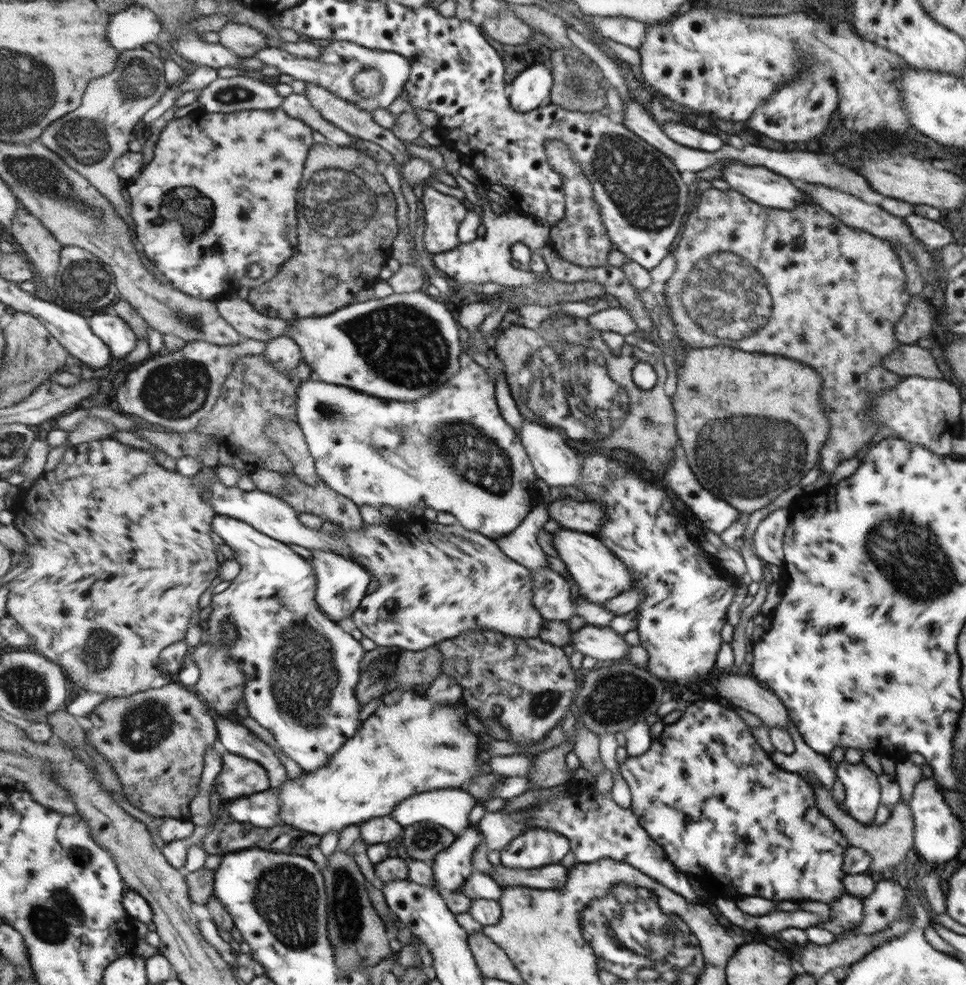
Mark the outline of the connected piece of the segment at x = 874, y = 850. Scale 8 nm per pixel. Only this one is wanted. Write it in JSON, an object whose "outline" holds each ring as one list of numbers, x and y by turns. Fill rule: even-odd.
{"outline":[[806,777,806,780,812,782,812,786,816,786,816,798,820,798,820,810,824,810,824,815,845,834,852,846,861,848,869,854,871,858,869,870,886,873,890,867,894,868,901,862,910,861,910,848,914,847,915,824,913,812,908,802,900,799,884,824,863,825,839,807,832,797,832,791,828,791,818,779]]}

